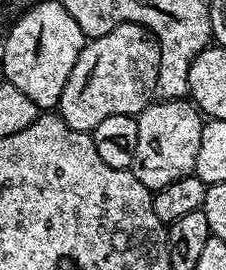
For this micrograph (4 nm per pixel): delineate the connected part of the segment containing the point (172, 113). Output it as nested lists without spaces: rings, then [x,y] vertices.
[[[156,100],[135,115],[135,119],[138,124],[138,148],[134,148],[130,169],[148,190],[155,192],[166,188],[166,184],[174,184],[174,180],[182,180],[182,176],[195,171],[205,119],[191,101]]]

